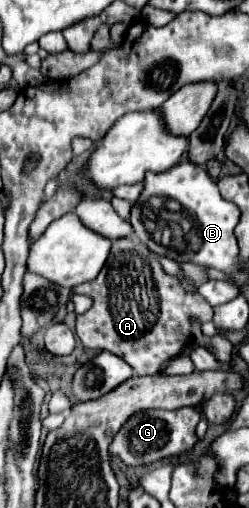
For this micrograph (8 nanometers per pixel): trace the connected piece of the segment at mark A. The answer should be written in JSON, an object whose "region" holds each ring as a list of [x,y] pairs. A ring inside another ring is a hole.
{"region":[[[134,236],[114,240],[110,256],[108,256],[106,264],[102,266],[102,272],[98,274],[98,278],[76,286],[74,292],[86,294],[94,300],[92,308],[76,318],[76,334],[78,334],[80,342],[86,348],[108,350],[108,352],[120,356],[124,362],[128,362],[134,368],[134,372],[138,376],[158,374],[164,360],[180,354],[182,348],[186,348],[186,344],[190,344],[190,338],[192,338],[190,316],[196,316],[202,322],[212,320],[212,306],[206,304],[206,300],[202,300],[198,294],[188,296],[186,292],[182,292],[182,286],[178,284],[178,280],[174,280],[170,274],[166,274],[162,270],[162,266],[158,264],[156,256]]]}

